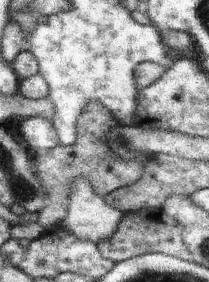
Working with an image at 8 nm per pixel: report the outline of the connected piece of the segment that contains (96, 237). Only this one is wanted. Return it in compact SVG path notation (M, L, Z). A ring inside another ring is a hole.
M80 177L69 188L69 203L67 204L66 216L58 227L62 231L73 232L73 235L81 239L88 239L97 244L97 242L107 239L115 232L123 214L124 212L108 206L103 197L93 189L92 183L89 183L89 180L84 177Z

